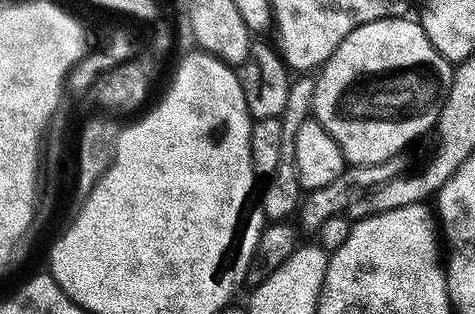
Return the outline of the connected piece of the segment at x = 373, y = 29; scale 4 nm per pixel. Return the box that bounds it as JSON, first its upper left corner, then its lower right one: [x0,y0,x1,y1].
[313,17,455,168]

